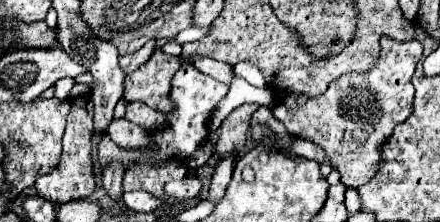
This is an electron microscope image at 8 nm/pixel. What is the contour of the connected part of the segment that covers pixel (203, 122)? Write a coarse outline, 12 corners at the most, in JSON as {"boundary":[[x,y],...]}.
{"boundary":[[180,67],[166,125],[146,149],[124,149],[106,133],[98,165],[160,167],[186,161],[208,139],[212,111],[228,87]]}

